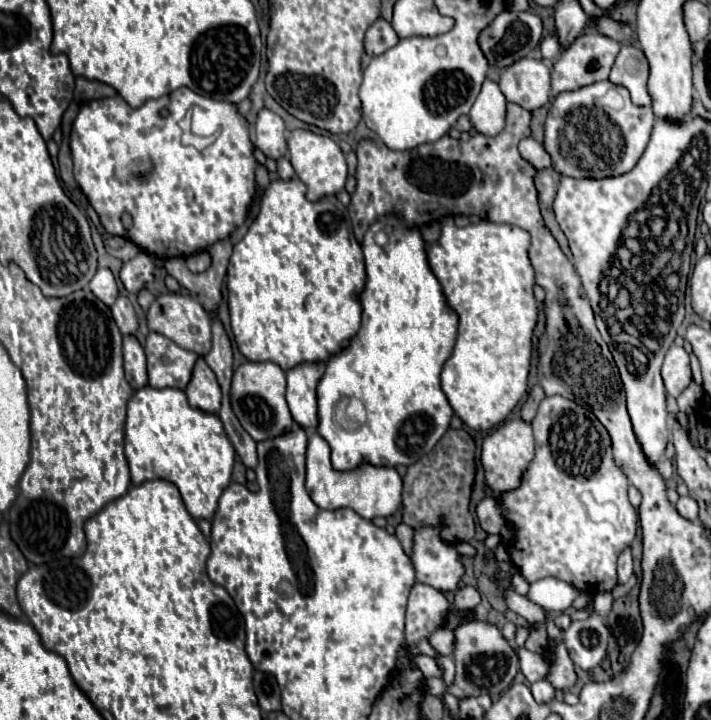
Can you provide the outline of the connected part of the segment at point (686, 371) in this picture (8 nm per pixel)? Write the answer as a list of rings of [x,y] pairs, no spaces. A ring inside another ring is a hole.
[[[677,345],[669,347],[665,361],[663,361],[661,377],[663,377],[663,383],[665,383],[665,391],[673,397],[677,397],[691,383],[689,355],[683,347],[677,347]]]

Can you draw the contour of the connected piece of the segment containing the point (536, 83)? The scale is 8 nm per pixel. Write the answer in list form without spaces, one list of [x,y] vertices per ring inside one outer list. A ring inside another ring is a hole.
[[[519,59],[501,73],[499,87],[507,101],[527,111],[539,109],[549,101],[551,69],[537,59]]]

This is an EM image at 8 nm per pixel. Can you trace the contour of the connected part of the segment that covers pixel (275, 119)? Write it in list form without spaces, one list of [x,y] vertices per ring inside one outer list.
[[[261,109],[255,119],[255,147],[259,147],[267,157],[279,159],[287,155],[285,123],[279,115],[269,109]]]

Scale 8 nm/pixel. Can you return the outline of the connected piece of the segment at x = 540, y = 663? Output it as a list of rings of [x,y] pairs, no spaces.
[[[519,627],[517,629],[517,639],[515,639],[515,645],[517,645],[517,651],[521,655],[521,671],[523,675],[529,679],[529,683],[535,683],[539,679],[545,679],[547,673],[549,673],[550,663],[544,654],[531,652],[525,649],[525,639],[529,635],[529,629],[523,629]]]

